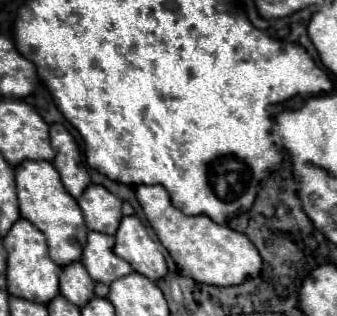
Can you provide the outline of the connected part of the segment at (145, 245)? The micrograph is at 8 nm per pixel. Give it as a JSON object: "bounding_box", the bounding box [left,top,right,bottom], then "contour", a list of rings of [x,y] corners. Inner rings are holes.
{"bounding_box":[115,217,167,283],"contour":[[[123,217],[115,235],[115,253],[125,259],[133,271],[153,283],[167,273],[167,263],[159,245],[151,239],[139,217]]]}

